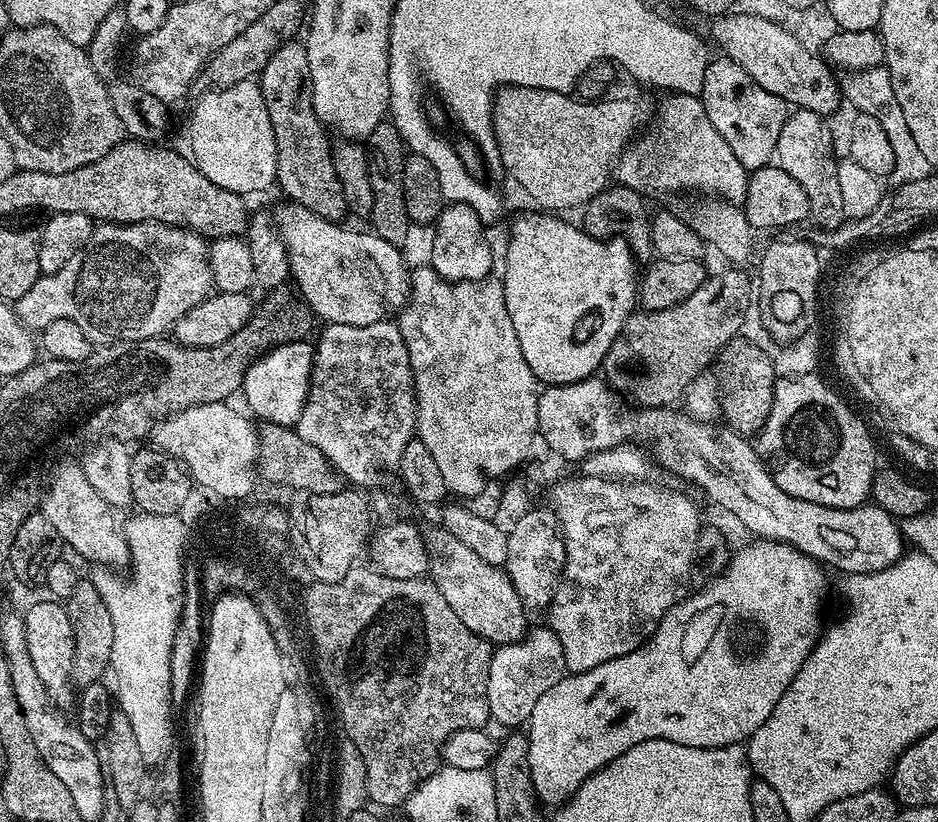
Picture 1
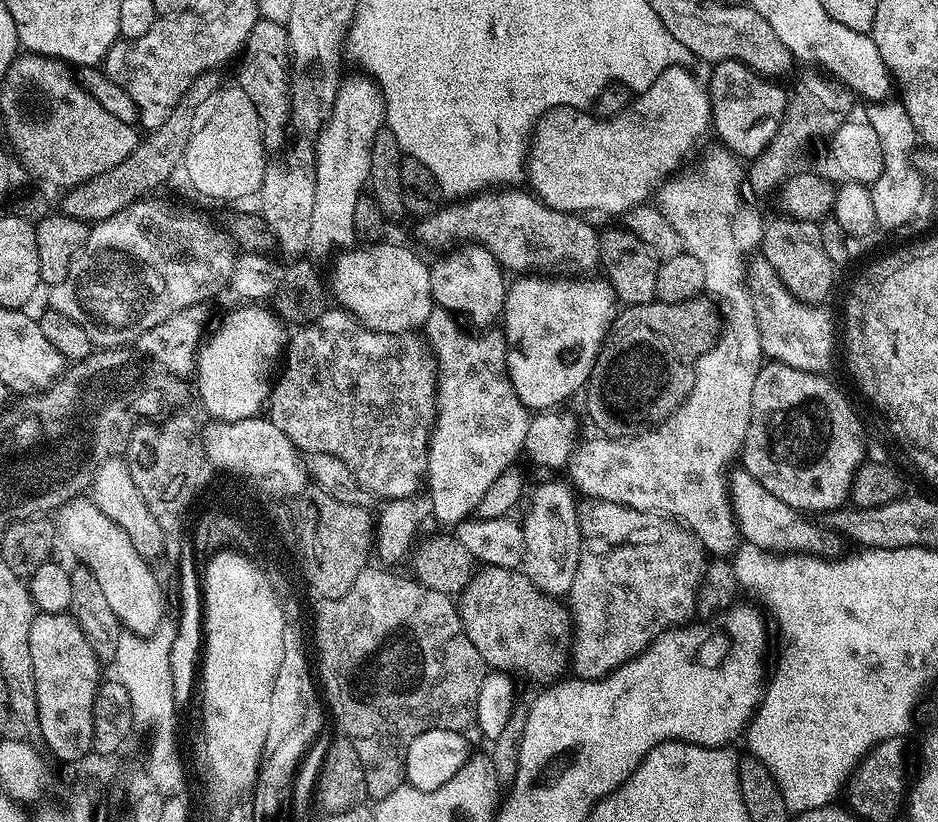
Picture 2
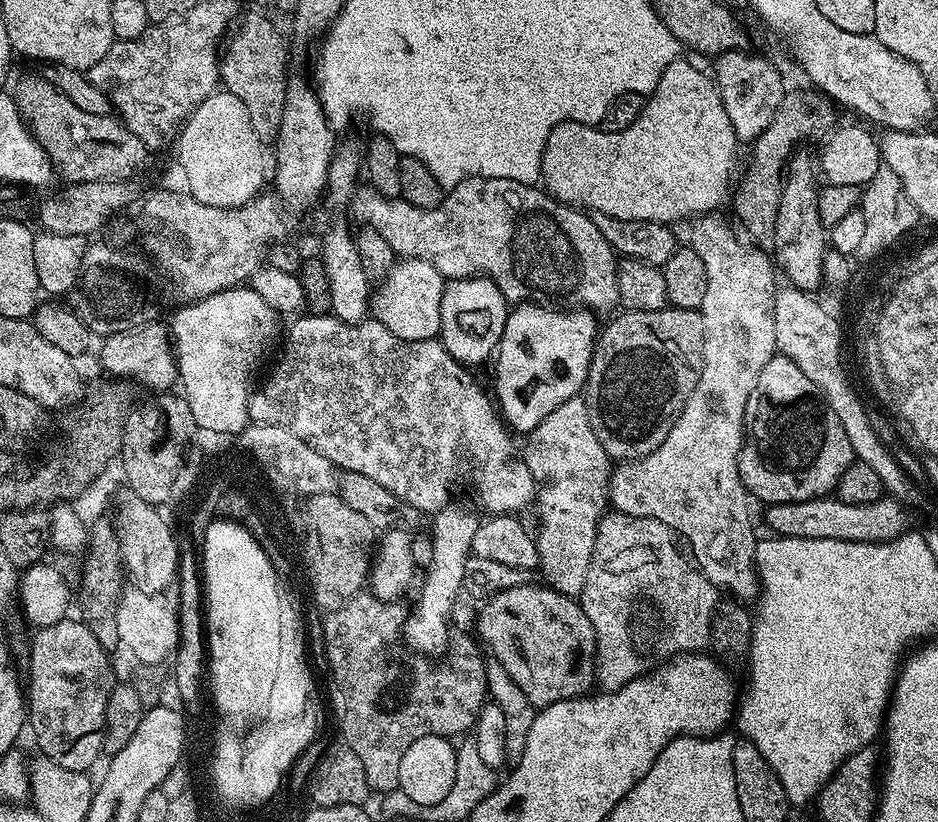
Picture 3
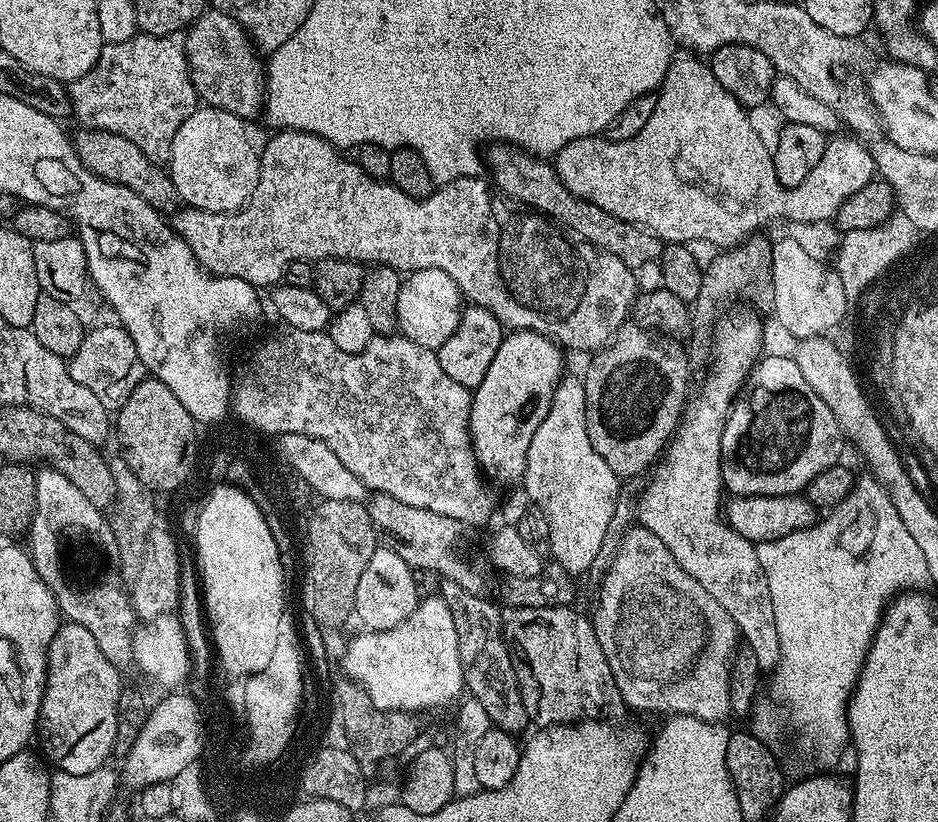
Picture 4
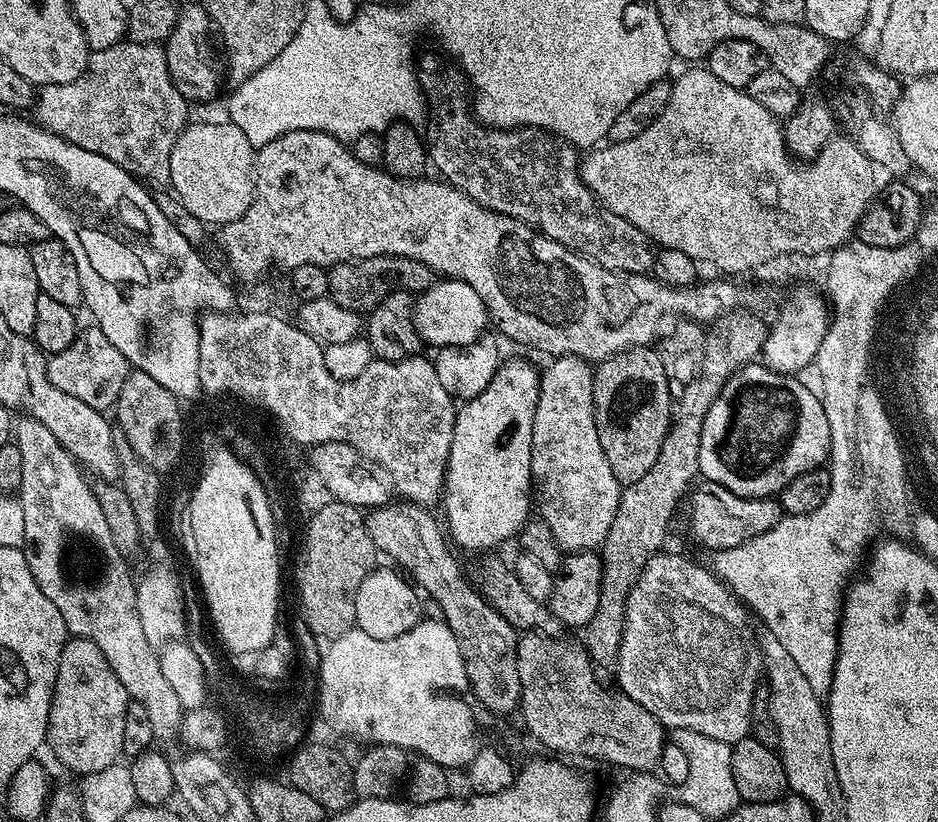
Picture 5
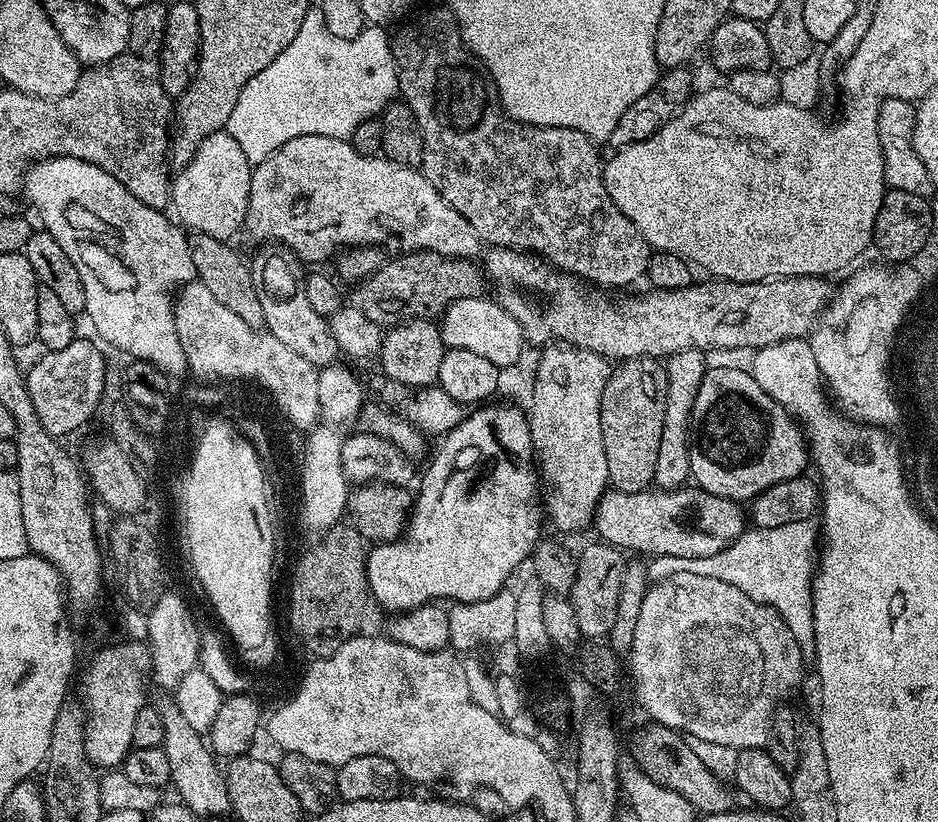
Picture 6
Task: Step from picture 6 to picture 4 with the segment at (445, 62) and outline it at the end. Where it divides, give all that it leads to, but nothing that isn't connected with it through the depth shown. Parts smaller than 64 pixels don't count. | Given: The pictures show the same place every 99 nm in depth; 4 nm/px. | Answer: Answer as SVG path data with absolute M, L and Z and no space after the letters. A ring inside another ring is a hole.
M496 142L488 150L486 168L487 171L488 168L492 171L491 183L505 197L528 205L529 208L547 216L561 229L567 230L573 237L581 236L579 239L583 243L592 244L597 250L606 252L609 256L617 256L633 270L640 270L643 264L655 265L659 261L662 242L654 233L622 218L614 218L614 214L606 214L606 210L570 194L570 190L566 190L551 163L531 156L528 152L521 152L510 144Z

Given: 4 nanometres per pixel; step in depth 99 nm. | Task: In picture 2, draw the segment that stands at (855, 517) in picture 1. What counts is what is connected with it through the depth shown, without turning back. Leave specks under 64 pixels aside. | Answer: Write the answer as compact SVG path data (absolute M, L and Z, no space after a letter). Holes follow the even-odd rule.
M743 466L731 469L728 494L732 501L732 515L736 518L739 535L745 541L767 552L777 554L807 554L817 558L836 558L841 555L845 541L841 533L826 526L815 524L815 519L786 506L782 498L774 498L758 478L749 474Z

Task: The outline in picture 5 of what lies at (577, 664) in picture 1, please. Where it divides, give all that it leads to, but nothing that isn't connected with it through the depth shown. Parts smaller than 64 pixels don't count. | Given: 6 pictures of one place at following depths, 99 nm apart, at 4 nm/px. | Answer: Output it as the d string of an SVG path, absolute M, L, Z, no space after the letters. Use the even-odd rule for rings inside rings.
M664 555L652 556L644 565L644 570L637 577L636 584L630 590L628 601L625 604L624 629L614 665L616 678L620 682L618 684L619 691L623 692L625 696L629 696L634 702L638 702L638 706L650 710L650 714L654 714L654 718L663 722L665 729L706 734L706 738L714 738L718 742L726 742L730 745L736 744L740 740L747 740L752 730L752 709L757 703L756 683L759 680L761 683L762 673L765 671L764 655L760 653L758 632L757 629L752 629L753 617L750 615L749 609L742 606L732 589L716 575L715 571L709 570L707 567L704 569L702 565L695 564L694 561L687 560L684 556Z

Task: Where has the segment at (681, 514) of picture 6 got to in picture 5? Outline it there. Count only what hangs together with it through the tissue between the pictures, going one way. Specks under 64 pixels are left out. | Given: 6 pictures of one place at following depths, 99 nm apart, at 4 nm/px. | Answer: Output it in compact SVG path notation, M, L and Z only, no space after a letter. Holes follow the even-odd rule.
M709 480L697 483L691 489L687 502L689 530L702 547L712 548L711 550L733 548L742 542L750 542L750 538L766 534L766 530L774 527L782 517L779 499L746 498L726 490L726 486L718 486L718 482Z

